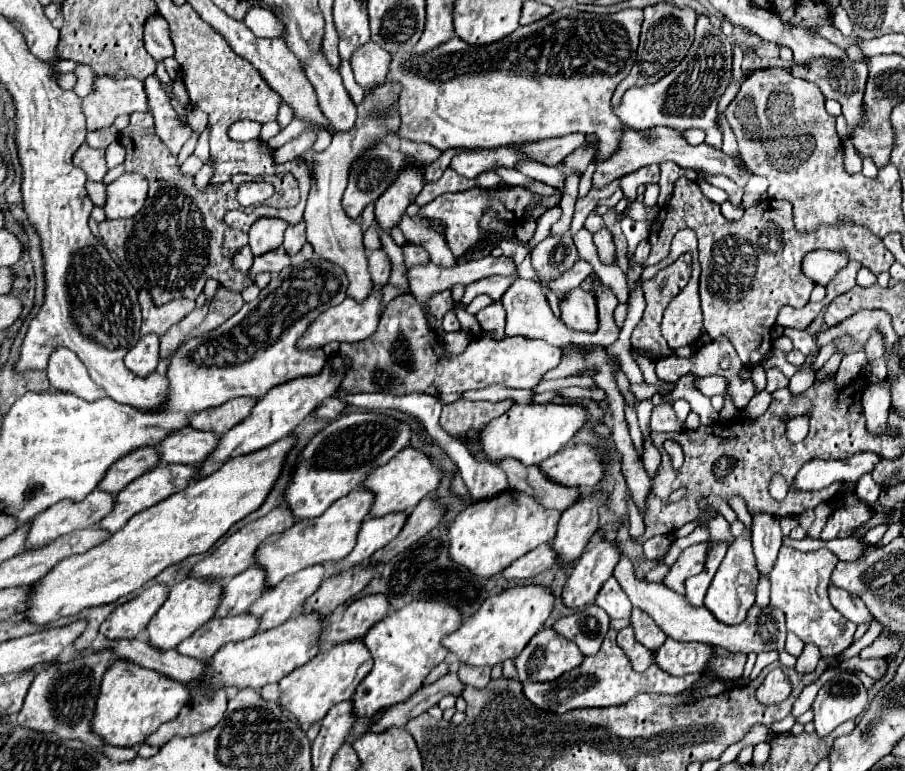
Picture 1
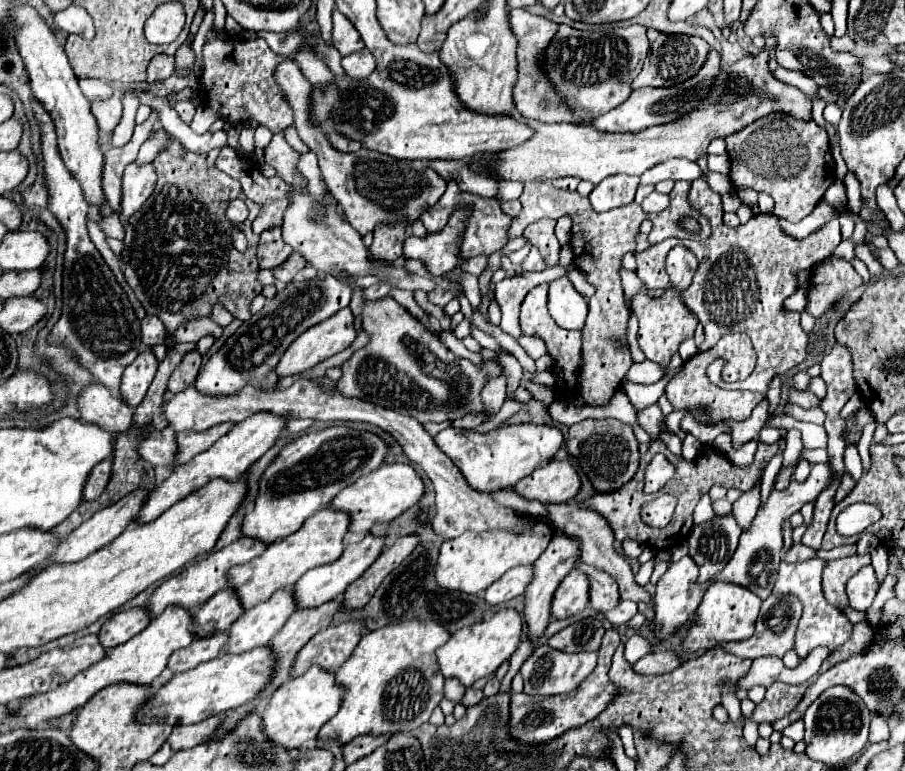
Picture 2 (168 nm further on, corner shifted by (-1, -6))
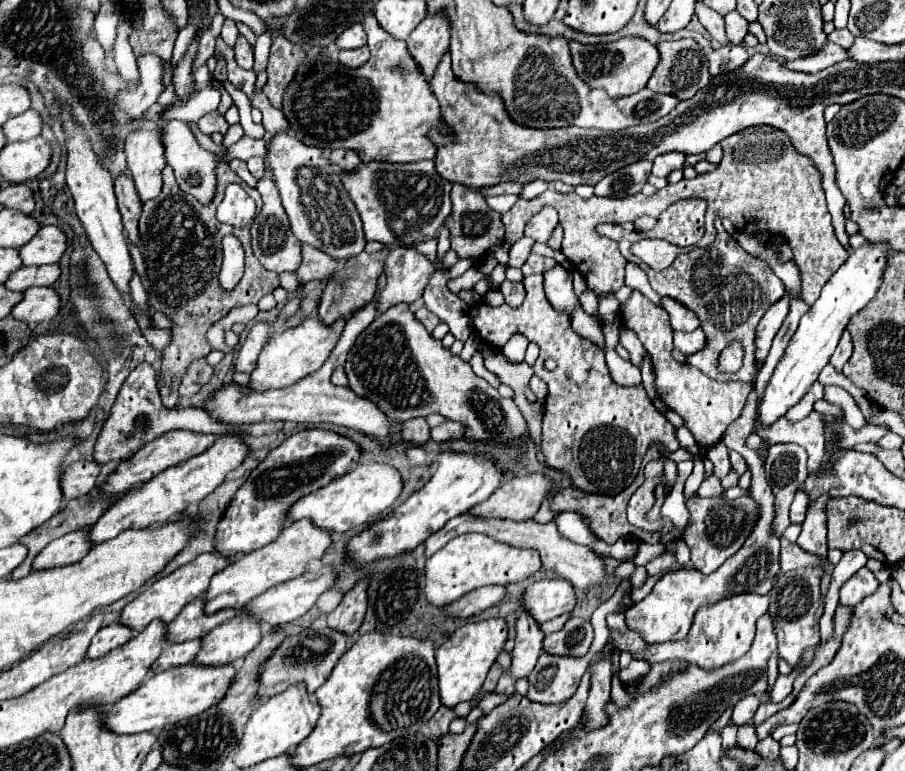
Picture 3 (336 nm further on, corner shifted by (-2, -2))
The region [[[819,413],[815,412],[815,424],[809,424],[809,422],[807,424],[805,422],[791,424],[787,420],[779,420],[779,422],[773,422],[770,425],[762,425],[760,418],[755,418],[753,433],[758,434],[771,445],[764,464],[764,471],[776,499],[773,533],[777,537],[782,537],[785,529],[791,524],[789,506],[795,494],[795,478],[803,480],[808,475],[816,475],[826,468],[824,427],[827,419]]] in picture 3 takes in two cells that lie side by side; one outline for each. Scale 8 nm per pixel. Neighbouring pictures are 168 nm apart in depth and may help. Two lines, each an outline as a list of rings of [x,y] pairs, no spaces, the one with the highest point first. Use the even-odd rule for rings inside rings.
[[[815,412],[815,424],[797,422],[791,424],[787,420],[779,420],[770,425],[762,425],[756,417],[753,433],[761,436],[770,445],[777,443],[794,443],[807,451],[808,475],[816,475],[826,468],[824,427],[827,419],[820,412]]]
[[[777,443],[768,450],[764,471],[776,499],[773,533],[777,537],[782,537],[791,524],[789,506],[795,494],[795,478],[808,477],[807,462],[807,451],[798,444]]]

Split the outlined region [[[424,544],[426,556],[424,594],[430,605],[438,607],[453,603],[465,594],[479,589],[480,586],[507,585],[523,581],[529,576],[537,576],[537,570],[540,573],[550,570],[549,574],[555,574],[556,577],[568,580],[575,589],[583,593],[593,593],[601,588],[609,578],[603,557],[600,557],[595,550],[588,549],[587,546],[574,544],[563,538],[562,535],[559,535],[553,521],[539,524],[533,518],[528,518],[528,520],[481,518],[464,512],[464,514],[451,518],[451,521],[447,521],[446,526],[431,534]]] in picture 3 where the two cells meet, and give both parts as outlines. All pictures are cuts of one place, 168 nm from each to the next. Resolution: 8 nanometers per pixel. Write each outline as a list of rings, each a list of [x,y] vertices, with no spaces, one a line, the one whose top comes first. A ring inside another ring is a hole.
[[[464,512],[464,514],[451,518],[451,521],[447,521],[443,529],[437,530],[437,532],[431,534],[431,537],[427,538],[424,543],[426,559],[431,558],[435,552],[441,550],[452,538],[468,532],[491,536],[494,540],[516,548],[536,549],[537,553],[540,554],[543,572],[546,573],[546,570],[550,570],[549,574],[555,574],[556,577],[568,580],[575,589],[583,593],[593,593],[601,588],[607,582],[607,578],[609,578],[609,574],[605,570],[605,560],[595,550],[588,549],[584,545],[574,544],[574,542],[563,538],[562,535],[559,535],[557,526],[555,526],[553,521],[547,524],[539,524],[533,518],[528,518],[528,520],[481,518],[471,515],[469,512]]]
[[[468,532],[452,538],[441,550],[426,559],[424,594],[430,605],[442,607],[485,585],[507,585],[537,576],[542,562],[536,549],[504,544],[481,533]]]

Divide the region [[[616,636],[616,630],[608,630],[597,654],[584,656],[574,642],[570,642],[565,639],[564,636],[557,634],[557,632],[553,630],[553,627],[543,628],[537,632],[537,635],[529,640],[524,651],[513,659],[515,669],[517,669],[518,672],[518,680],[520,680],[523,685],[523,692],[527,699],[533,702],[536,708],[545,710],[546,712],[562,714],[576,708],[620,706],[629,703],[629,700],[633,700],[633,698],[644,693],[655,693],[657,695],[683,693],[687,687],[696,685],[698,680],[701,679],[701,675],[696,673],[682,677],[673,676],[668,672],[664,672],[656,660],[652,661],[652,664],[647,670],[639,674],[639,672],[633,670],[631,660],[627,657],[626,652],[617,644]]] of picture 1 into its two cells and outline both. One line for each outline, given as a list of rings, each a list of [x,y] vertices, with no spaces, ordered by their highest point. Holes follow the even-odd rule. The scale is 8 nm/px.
[[[550,627],[537,632],[513,661],[518,680],[524,683],[551,682],[564,672],[576,668],[583,659],[584,655],[574,642]]]
[[[610,629],[605,635],[597,654],[584,656],[581,664],[564,672],[558,679],[551,682],[524,682],[523,692],[534,707],[546,712],[562,714],[576,708],[605,708],[620,706],[629,703],[638,695],[655,693],[657,695],[675,695],[683,693],[687,687],[696,685],[701,675],[693,673],[682,677],[676,677],[664,672],[656,660],[644,672],[636,672],[631,666],[631,660],[617,644],[617,632]]]

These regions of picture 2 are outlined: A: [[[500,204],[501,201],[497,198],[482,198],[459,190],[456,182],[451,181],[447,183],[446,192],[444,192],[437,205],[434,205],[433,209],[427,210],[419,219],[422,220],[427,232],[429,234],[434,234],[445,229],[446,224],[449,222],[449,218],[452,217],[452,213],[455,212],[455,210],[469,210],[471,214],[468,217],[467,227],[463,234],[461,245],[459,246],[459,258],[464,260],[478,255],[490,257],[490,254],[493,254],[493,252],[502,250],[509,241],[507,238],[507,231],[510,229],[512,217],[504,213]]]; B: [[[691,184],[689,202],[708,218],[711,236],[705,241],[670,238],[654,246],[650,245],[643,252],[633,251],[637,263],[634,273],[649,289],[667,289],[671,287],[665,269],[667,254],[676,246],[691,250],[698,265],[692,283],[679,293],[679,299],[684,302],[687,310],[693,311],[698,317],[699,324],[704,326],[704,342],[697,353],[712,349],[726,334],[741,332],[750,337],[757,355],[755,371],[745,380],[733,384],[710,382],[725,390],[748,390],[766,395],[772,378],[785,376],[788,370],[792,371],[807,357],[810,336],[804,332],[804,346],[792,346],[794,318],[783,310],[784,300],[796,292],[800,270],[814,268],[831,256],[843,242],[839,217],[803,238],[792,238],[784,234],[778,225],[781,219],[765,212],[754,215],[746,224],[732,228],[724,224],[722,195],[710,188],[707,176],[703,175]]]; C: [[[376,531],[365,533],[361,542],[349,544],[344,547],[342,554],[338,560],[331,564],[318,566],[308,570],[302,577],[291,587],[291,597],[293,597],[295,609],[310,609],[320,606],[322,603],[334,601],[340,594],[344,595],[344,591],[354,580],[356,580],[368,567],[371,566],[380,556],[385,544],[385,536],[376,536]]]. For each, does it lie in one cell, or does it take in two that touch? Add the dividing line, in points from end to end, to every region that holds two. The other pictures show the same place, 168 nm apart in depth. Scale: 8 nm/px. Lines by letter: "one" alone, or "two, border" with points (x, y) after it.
A: one
B: one
C: one

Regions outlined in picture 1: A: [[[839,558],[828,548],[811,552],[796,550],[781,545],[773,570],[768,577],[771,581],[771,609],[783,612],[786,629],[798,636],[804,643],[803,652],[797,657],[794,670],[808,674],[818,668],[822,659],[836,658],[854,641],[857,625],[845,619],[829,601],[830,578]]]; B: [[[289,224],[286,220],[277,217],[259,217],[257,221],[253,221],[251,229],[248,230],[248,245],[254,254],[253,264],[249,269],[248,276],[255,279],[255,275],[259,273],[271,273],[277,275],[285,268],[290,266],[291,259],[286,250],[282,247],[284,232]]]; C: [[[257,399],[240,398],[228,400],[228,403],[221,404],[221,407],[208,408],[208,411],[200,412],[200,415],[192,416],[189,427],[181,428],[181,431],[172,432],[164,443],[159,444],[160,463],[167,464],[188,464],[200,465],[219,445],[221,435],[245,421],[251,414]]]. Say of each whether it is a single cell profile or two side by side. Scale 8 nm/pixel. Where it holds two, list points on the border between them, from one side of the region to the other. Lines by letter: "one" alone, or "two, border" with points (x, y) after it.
A: two, border (804, 645), (811, 643), (822, 658)
B: two, border (281, 247), (267, 251), (254, 256)
C: two, border (190, 426), (197, 429), (215, 431), (220, 435)

